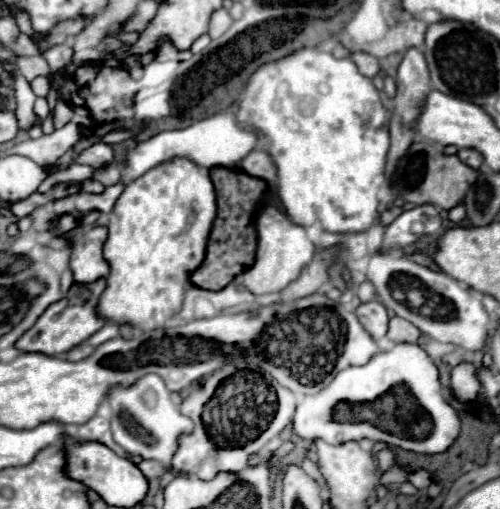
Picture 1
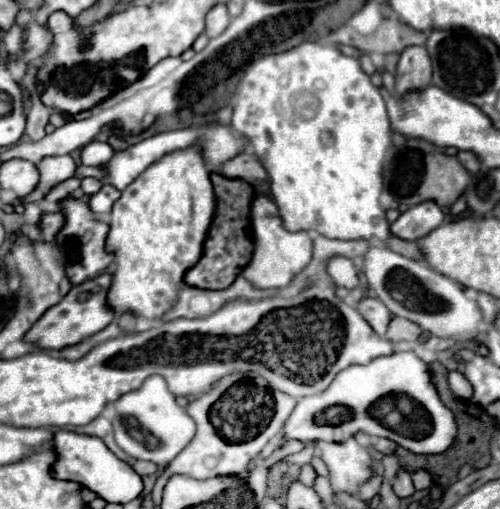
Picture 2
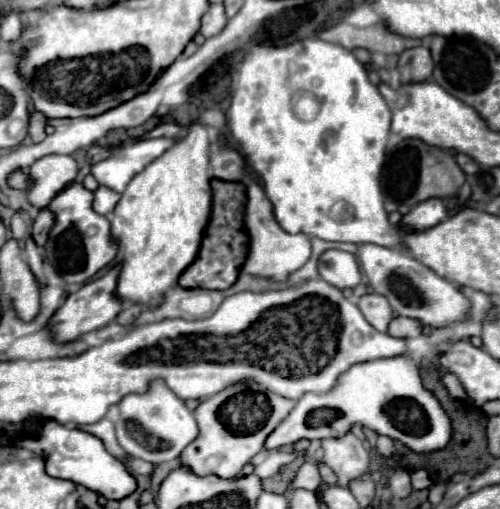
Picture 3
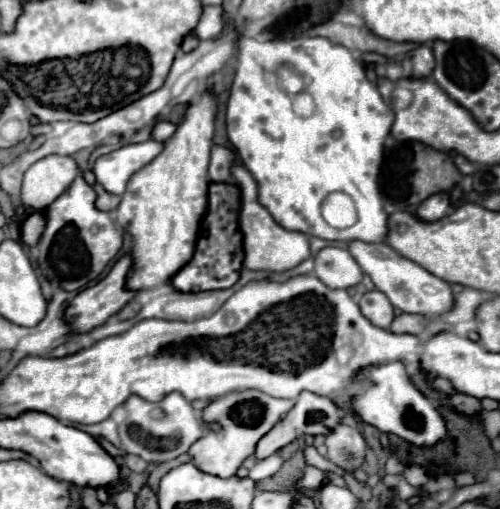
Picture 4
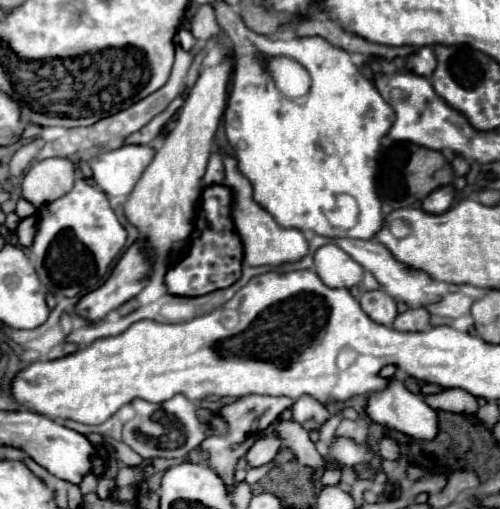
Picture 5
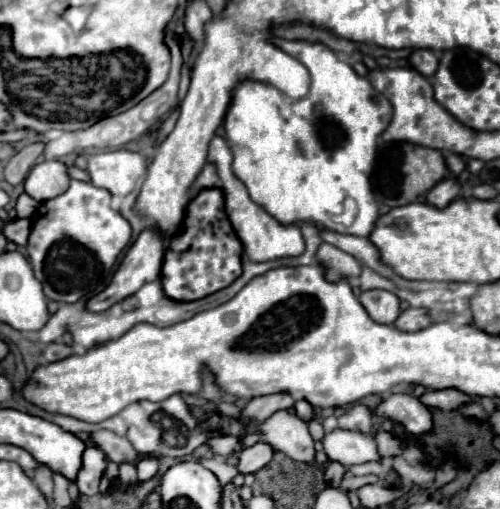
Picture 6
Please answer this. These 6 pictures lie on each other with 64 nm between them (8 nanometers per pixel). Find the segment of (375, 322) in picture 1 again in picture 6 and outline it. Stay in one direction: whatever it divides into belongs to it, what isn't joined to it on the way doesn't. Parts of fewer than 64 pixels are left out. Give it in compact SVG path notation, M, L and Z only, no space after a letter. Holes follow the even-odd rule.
M368 290L360 294L360 304L370 318L380 324L392 324L400 314L400 300L388 290Z

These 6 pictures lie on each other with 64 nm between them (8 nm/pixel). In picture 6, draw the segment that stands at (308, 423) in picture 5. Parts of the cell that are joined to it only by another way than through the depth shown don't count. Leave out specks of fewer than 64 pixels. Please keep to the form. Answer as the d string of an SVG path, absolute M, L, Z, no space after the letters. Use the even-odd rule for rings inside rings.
M298 400L294 404L294 412L298 412L298 418L302 418L304 422L310 422L314 418L314 406L308 400Z

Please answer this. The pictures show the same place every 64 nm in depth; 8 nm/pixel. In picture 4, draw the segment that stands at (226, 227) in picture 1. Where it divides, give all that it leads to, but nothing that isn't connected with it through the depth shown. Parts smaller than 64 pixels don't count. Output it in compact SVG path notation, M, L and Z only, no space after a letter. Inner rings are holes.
M210 184L208 192L208 212L202 220L204 234L198 238L194 258L172 278L172 286L180 292L200 292L200 290L220 290L236 284L244 260L242 232L238 226L240 214L240 188L236 184Z

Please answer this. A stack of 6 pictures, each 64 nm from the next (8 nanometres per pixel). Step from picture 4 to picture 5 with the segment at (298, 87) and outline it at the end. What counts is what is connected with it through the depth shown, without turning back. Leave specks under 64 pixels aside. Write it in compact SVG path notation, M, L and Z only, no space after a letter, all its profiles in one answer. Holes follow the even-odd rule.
M272 58L270 72L274 74L278 90L282 90L288 98L300 98L310 90L310 76L290 58Z

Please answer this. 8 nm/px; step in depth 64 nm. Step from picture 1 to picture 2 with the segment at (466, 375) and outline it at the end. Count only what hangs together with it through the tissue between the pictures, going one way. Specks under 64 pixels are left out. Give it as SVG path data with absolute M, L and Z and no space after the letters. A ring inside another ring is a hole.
M458 370L450 372L450 376L448 376L448 384L450 384L452 394L454 394L456 398L460 398L460 400L470 400L472 394L474 394L472 384L468 382L468 378L466 378L462 372L458 372Z

